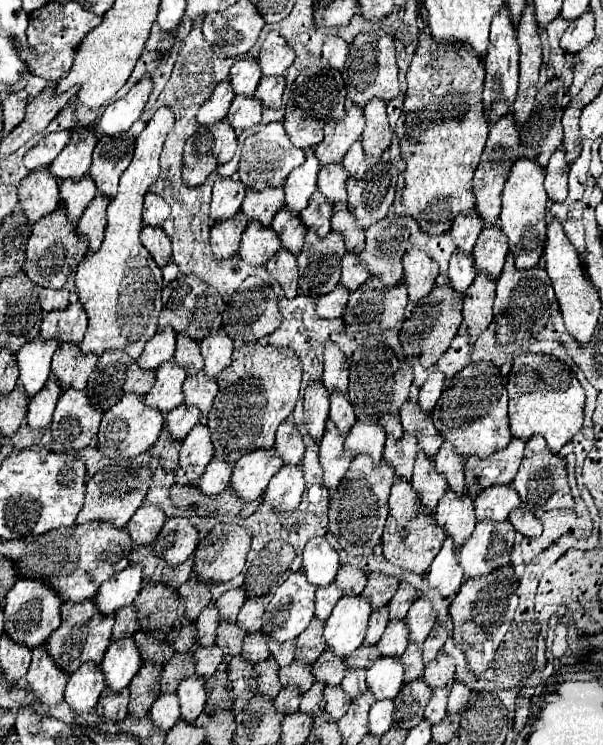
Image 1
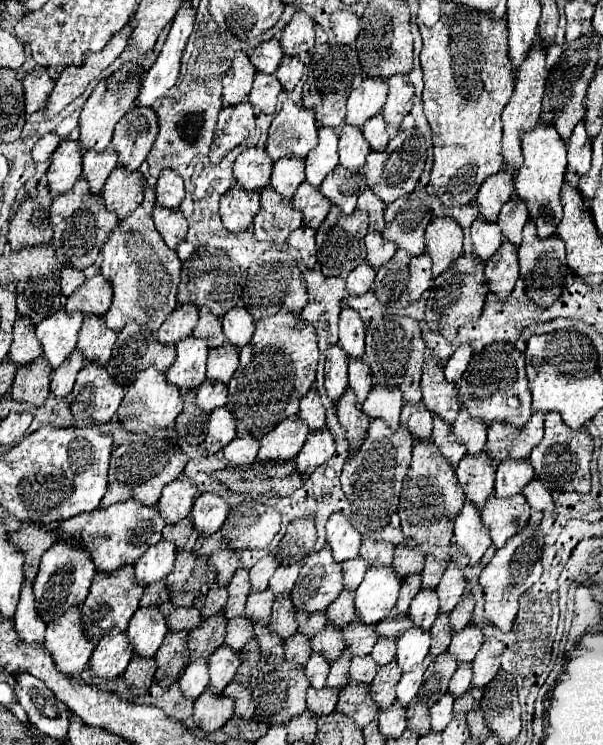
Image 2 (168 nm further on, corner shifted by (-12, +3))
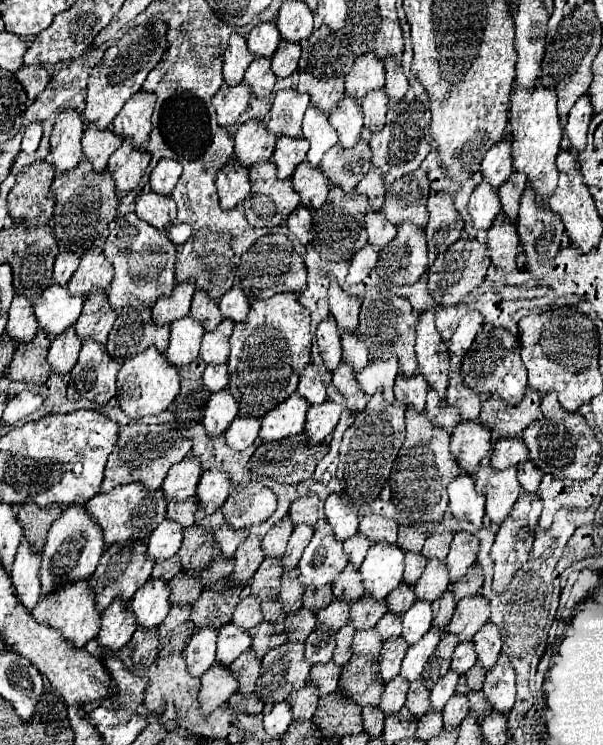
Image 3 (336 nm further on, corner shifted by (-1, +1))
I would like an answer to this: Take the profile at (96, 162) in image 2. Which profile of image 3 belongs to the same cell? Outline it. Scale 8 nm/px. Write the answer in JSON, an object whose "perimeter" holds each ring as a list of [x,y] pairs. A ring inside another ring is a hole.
{"perimeter":[[[89,125],[83,135],[83,155],[93,163],[93,169],[103,171],[107,167],[109,157],[121,145],[121,137],[113,131],[113,127],[99,129],[97,125]]]}

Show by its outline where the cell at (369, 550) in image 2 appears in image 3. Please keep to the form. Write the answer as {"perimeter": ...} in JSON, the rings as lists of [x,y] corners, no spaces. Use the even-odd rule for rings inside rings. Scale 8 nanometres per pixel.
{"perimeter":[[[365,513],[361,517],[359,531],[367,533],[371,541],[389,541],[389,543],[397,541],[397,523],[389,517],[381,517],[375,513]]]}

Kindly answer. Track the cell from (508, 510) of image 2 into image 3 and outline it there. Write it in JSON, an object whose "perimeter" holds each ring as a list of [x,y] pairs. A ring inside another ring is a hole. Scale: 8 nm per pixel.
{"perimeter":[[[483,461],[475,473],[477,489],[487,495],[487,517],[491,523],[499,525],[511,513],[519,493],[521,483],[517,479],[517,467],[493,469],[487,461]]]}

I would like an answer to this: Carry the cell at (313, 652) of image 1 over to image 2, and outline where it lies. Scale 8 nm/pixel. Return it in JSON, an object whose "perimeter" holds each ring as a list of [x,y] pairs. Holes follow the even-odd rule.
{"perimeter":[[[342,591],[340,597],[334,599],[332,607],[326,611],[328,623],[334,623],[338,629],[344,629],[354,619],[354,607],[352,607],[352,591]]]}

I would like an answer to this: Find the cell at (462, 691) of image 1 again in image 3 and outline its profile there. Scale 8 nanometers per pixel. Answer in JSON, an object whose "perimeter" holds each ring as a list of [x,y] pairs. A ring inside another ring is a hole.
{"perimeter":[[[485,623],[479,633],[473,637],[475,641],[475,649],[477,649],[477,659],[481,661],[481,665],[485,669],[491,669],[491,665],[497,661],[499,653],[501,653],[501,635],[499,635],[499,627],[493,623]]]}

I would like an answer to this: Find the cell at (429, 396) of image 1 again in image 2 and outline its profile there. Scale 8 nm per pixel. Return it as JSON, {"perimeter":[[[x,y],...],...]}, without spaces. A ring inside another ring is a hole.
{"perimeter":[[[462,345],[460,349],[454,351],[454,355],[446,361],[444,365],[444,377],[446,377],[446,383],[452,383],[456,385],[456,381],[460,381],[462,373],[466,371],[468,367],[468,361],[472,357],[472,349],[468,345]]]}

